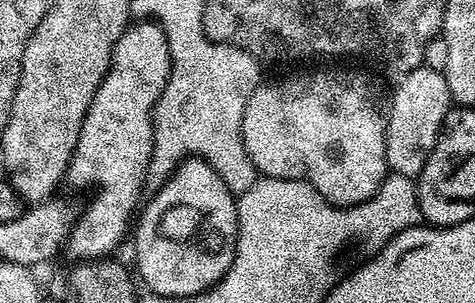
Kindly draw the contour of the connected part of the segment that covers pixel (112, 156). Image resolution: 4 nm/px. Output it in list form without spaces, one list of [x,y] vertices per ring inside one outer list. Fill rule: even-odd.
[[[136,21],[124,28],[120,40],[112,48],[112,64],[108,67],[106,77],[98,87],[94,101],[90,101],[90,109],[82,123],[78,145],[68,166],[66,179],[69,184],[72,182],[76,187],[96,186],[96,196],[85,205],[81,215],[79,212],[75,216],[72,231],[68,234],[66,255],[68,251],[72,261],[111,256],[112,250],[123,241],[123,235],[127,231],[129,234],[130,229],[127,229],[126,225],[133,222],[134,215],[131,215],[131,211],[137,210],[136,198],[140,195],[140,189],[146,185],[148,165],[152,160],[152,110],[156,108],[158,97],[164,92],[171,68],[166,33],[159,23]]]

